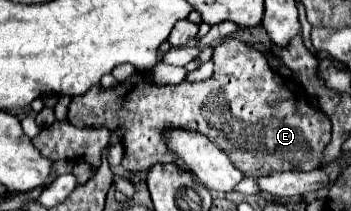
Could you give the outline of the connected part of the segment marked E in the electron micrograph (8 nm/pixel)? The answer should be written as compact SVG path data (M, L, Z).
M226 39L218 47L214 47L214 75L202 83L178 83L166 87L154 87L150 81L150 73L136 71L128 81L118 83L112 89L104 89L102 85L92 87L80 97L72 97L70 103L70 123L76 127L108 127L118 129L124 127L126 133L122 137L124 143L124 159L122 167L128 171L146 171L156 163L170 163L174 155L162 145L162 127L184 127L204 133L212 143L216 143L230 161L244 173L244 175L264 175L272 171L312 171L320 167L322 149L330 141L330 119L314 109L308 101L304 87L292 79L274 73L268 65L266 57L250 49L244 41Z

